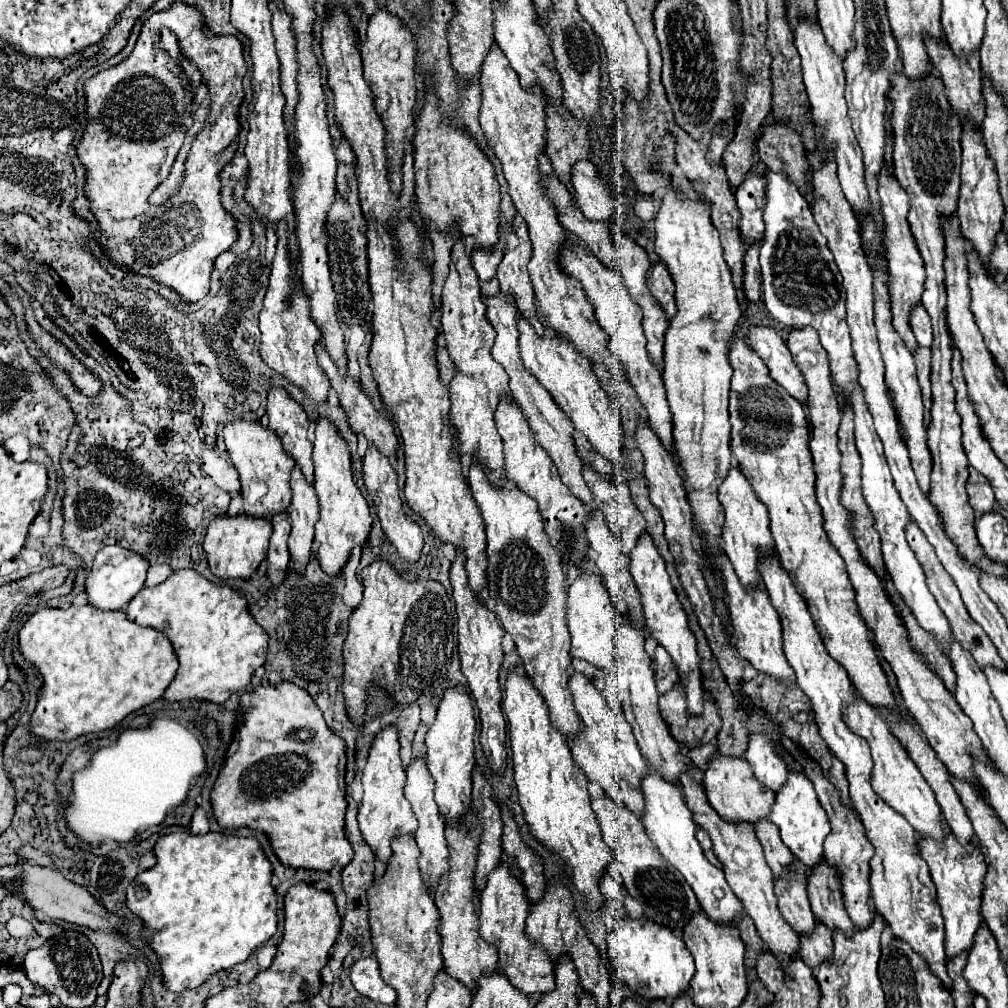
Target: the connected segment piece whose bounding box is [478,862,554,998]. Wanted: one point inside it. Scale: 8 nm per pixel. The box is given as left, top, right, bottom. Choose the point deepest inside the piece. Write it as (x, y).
(503, 906)

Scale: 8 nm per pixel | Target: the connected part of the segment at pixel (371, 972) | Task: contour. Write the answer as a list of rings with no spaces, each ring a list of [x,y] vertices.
[[[374,956],[370,958],[360,958],[352,964],[350,968],[350,980],[352,986],[358,990],[358,994],[380,1002],[380,1004],[394,1004],[396,1002],[396,992],[388,984],[382,982],[380,968]]]

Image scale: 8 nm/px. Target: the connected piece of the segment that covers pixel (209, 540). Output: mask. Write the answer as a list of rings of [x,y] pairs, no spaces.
[[[218,516],[210,522],[206,538],[202,542],[208,568],[214,576],[228,580],[228,578],[240,578],[250,580],[260,562],[264,560],[268,552],[268,540],[270,540],[270,522],[268,520],[250,520],[248,516]]]

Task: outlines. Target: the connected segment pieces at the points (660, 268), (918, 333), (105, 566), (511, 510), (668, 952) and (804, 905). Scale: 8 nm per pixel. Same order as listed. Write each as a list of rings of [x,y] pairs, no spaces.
[[[664,264],[652,266],[648,288],[650,288],[650,294],[658,300],[660,308],[664,310],[664,316],[670,320],[676,314],[676,304],[674,304],[674,286]]]
[[[916,304],[912,308],[908,320],[910,320],[910,328],[912,328],[918,344],[930,348],[930,344],[932,344],[932,326],[930,326],[930,316],[924,310],[924,306],[922,304]]]
[[[106,546],[102,548],[94,564],[86,576],[86,594],[88,604],[100,610],[124,610],[124,606],[144,588],[148,564],[142,560],[142,556],[134,556],[134,552],[120,548],[120,546]]]
[[[472,464],[468,470],[472,496],[478,504],[486,526],[488,554],[488,590],[494,600],[494,612],[502,628],[514,638],[516,652],[522,658],[524,672],[550,708],[550,724],[566,738],[576,736],[582,728],[572,706],[568,688],[570,668],[570,636],[566,632],[566,576],[562,572],[560,554],[546,542],[542,532],[542,516],[530,496],[518,492],[506,478],[502,490],[490,488],[486,472]]]
[[[622,918],[622,920],[618,920],[616,930],[608,936],[608,961],[614,972],[618,972],[620,982],[644,1000],[676,998],[688,990],[690,980],[694,976],[694,960],[692,960],[686,944],[684,944],[684,940],[676,932],[670,932],[670,928],[662,928],[662,926],[658,926],[646,918],[640,918],[640,920]]]
[[[776,880],[774,892],[778,896],[778,908],[792,930],[800,936],[810,936],[816,928],[816,920],[810,910],[806,884],[802,884],[802,880]]]

